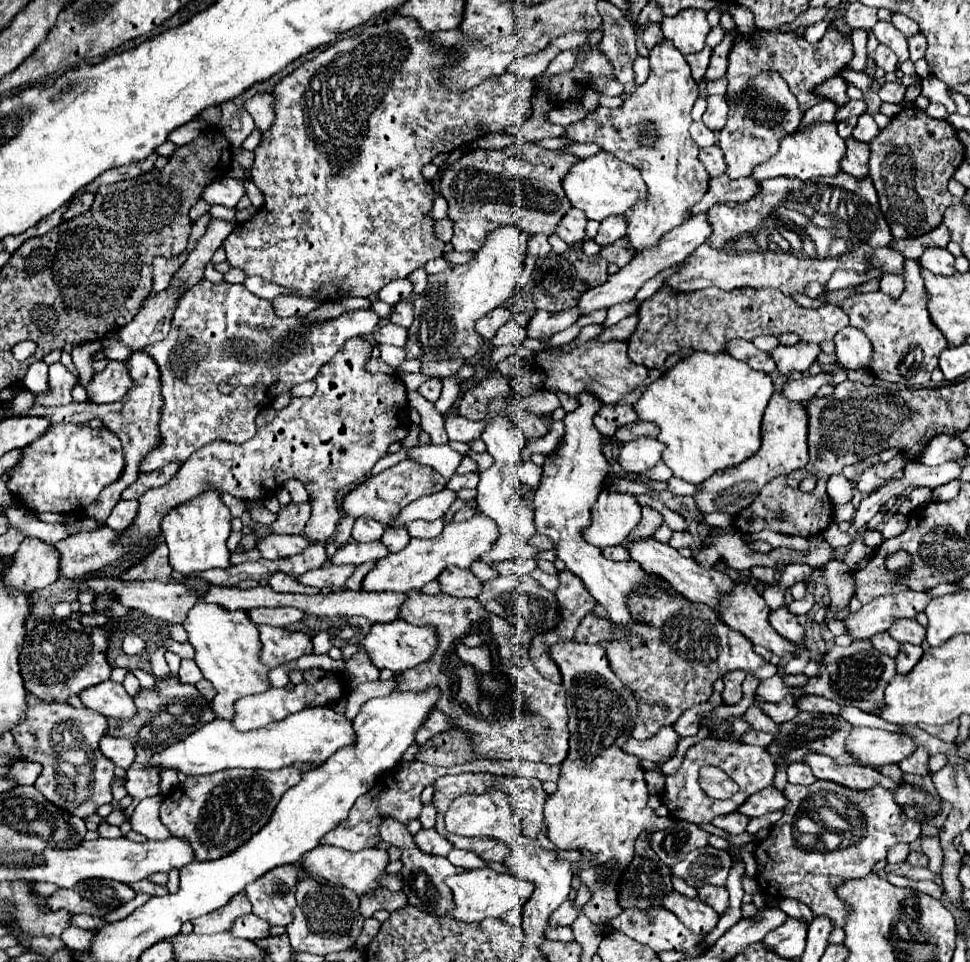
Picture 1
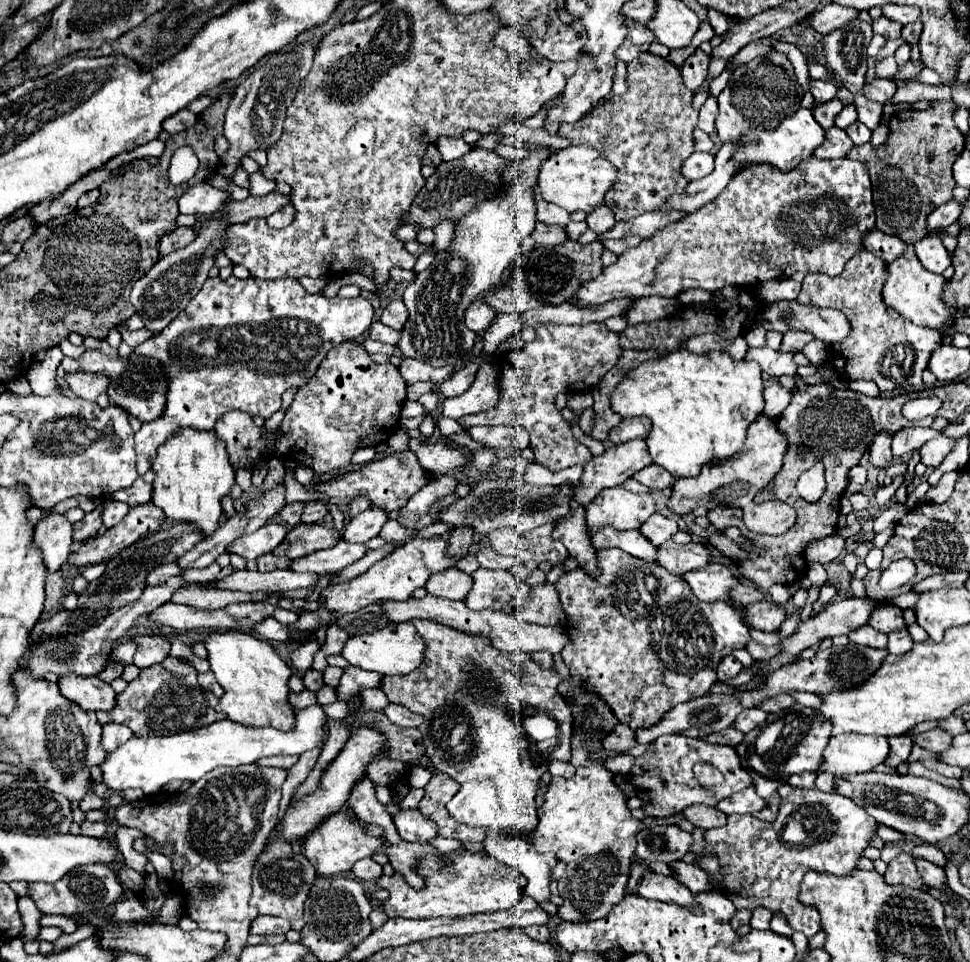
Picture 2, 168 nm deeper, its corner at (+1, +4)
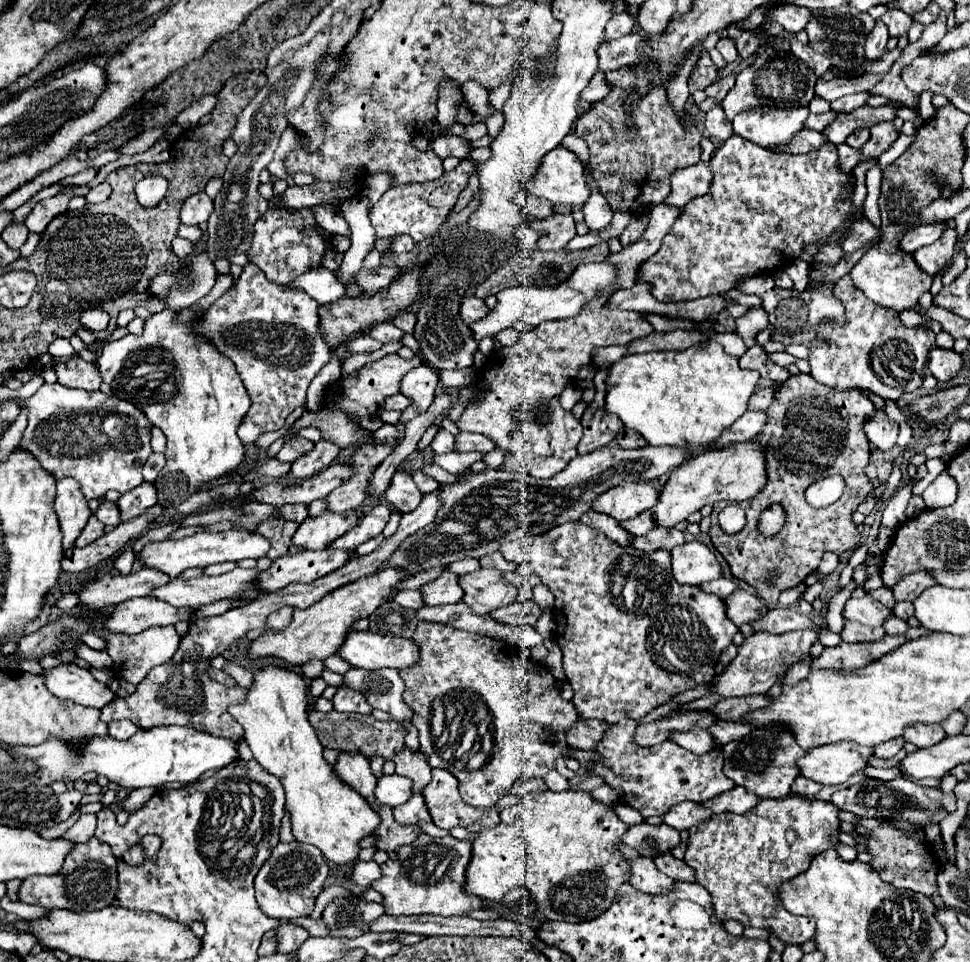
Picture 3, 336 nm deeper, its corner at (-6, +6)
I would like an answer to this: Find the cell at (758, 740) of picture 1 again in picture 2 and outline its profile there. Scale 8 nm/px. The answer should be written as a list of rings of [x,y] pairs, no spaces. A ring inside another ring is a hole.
[[[728,726],[728,728],[722,730],[722,732],[716,732],[716,734],[706,736],[708,742],[714,742],[714,744],[728,744],[728,746],[738,746],[744,738],[746,738],[746,732],[740,732],[740,730],[736,730],[734,726]]]

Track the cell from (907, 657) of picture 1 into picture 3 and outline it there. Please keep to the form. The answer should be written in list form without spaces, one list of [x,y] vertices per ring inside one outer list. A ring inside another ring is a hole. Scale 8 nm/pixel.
[[[891,616],[891,618],[887,618],[887,620],[883,622],[883,628],[885,628],[887,634],[895,636],[895,634],[903,634],[909,626],[907,626],[905,620],[901,620],[901,618],[897,618],[897,616]]]

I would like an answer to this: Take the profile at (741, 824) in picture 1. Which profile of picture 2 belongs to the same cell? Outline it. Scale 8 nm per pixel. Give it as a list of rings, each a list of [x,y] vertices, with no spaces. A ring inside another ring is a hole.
[[[700,804],[688,806],[684,810],[684,816],[686,816],[688,822],[692,822],[694,826],[698,826],[702,830],[720,828],[720,826],[724,826],[728,822],[728,816],[724,812],[720,812],[720,810],[712,808],[712,806],[704,806],[704,804],[702,806]]]

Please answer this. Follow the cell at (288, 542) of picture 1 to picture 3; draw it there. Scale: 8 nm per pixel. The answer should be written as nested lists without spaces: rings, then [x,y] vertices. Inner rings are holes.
[[[227,530],[227,532],[197,532],[193,536],[181,540],[163,540],[147,544],[137,558],[145,564],[145,568],[155,568],[165,572],[169,578],[177,578],[187,568],[205,568],[209,564],[219,562],[239,562],[243,558],[261,558],[269,550],[269,540],[259,536],[257,532],[245,530]]]

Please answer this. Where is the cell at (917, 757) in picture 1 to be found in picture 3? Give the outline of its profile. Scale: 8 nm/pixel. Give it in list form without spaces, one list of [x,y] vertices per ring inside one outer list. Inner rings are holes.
[[[899,736],[899,738],[893,738],[893,740],[887,740],[887,742],[883,742],[883,744],[879,744],[877,748],[875,748],[875,756],[877,758],[893,758],[901,748],[903,748],[903,738]]]

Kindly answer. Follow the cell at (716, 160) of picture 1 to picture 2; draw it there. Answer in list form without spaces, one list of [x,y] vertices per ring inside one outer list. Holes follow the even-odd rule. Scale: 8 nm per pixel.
[[[692,152],[688,162],[684,162],[684,178],[688,178],[690,182],[692,180],[698,180],[698,178],[704,178],[712,172],[712,166],[714,166],[714,156],[710,152]]]

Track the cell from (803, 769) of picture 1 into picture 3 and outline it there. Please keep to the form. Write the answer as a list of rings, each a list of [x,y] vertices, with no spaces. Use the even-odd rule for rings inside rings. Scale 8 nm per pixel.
[[[803,776],[795,778],[795,782],[793,782],[793,786],[791,786],[791,792],[797,794],[797,796],[803,796],[803,798],[813,798],[819,790],[821,790],[821,786],[819,786],[817,782],[807,780],[807,778],[803,778]]]

